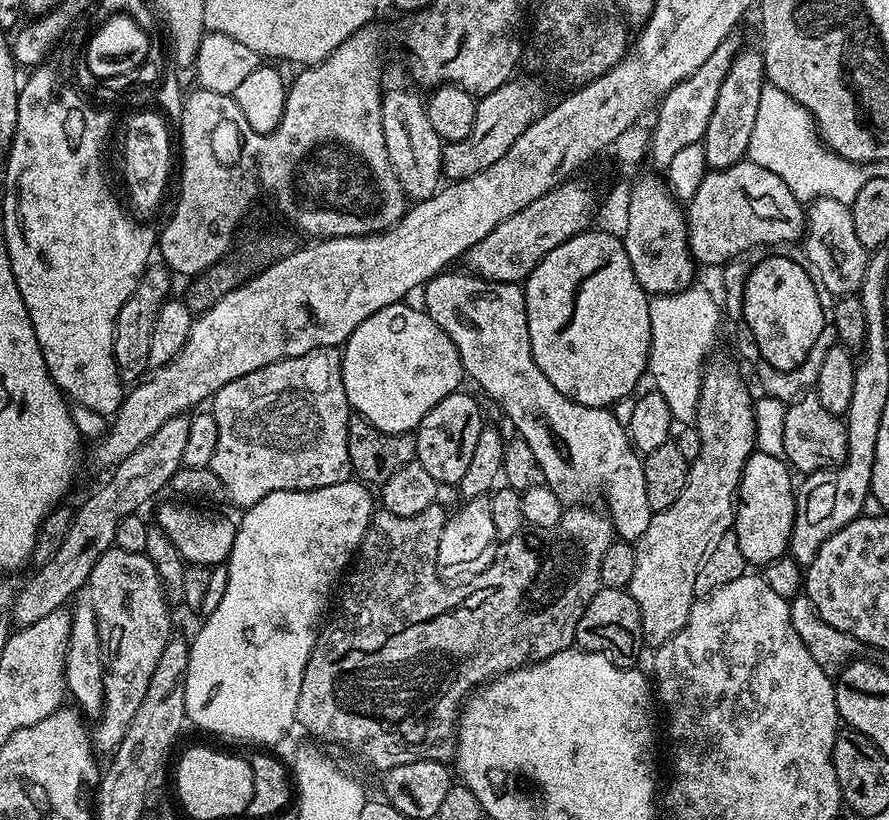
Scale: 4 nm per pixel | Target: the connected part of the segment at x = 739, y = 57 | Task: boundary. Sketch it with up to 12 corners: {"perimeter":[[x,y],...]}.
{"perimeter":[[763,51],[737,52],[702,141],[709,169],[747,157]]}

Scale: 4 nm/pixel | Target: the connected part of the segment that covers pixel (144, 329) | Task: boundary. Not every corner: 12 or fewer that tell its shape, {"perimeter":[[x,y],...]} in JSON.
{"perimeter":[[145,270],[118,310],[114,358],[120,379],[150,368],[158,310],[170,299],[173,273]]}

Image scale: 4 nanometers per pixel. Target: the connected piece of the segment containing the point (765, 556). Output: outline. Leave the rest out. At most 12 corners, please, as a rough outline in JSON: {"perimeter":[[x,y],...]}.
{"perimeter":[[757,450],[742,470],[734,531],[749,565],[789,551],[793,469]]}

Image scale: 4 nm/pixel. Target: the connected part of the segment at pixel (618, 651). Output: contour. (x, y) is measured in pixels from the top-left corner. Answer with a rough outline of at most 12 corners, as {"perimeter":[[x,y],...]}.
{"perimeter":[[601,587],[578,622],[576,644],[637,667],[645,647],[638,602]]}

